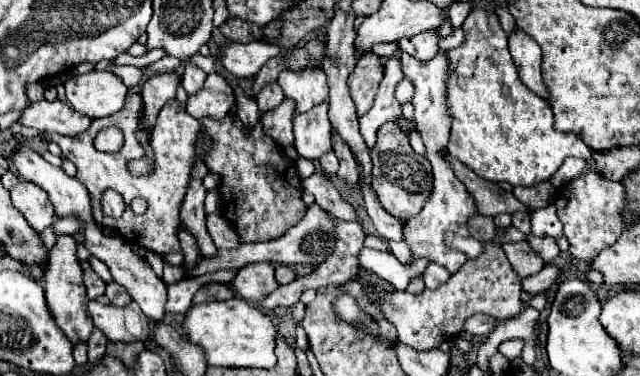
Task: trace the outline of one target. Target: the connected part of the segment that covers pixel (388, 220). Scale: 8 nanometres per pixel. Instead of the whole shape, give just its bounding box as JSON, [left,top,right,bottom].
[360,186,402,240]

